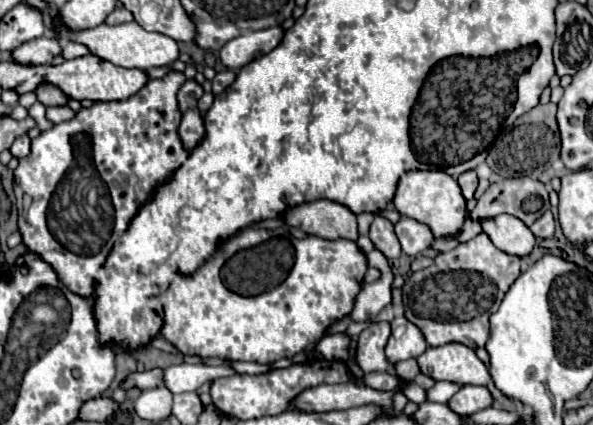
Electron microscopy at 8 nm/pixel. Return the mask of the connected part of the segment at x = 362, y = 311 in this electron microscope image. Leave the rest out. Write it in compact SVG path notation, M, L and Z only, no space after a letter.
M373 250L367 256L367 264L375 266L381 270L381 278L373 284L363 284L361 292L355 298L355 306L349 314L349 318L353 322L367 322L373 320L389 302L391 302L391 282L393 282L393 274L391 268L387 264L387 258L379 252Z

